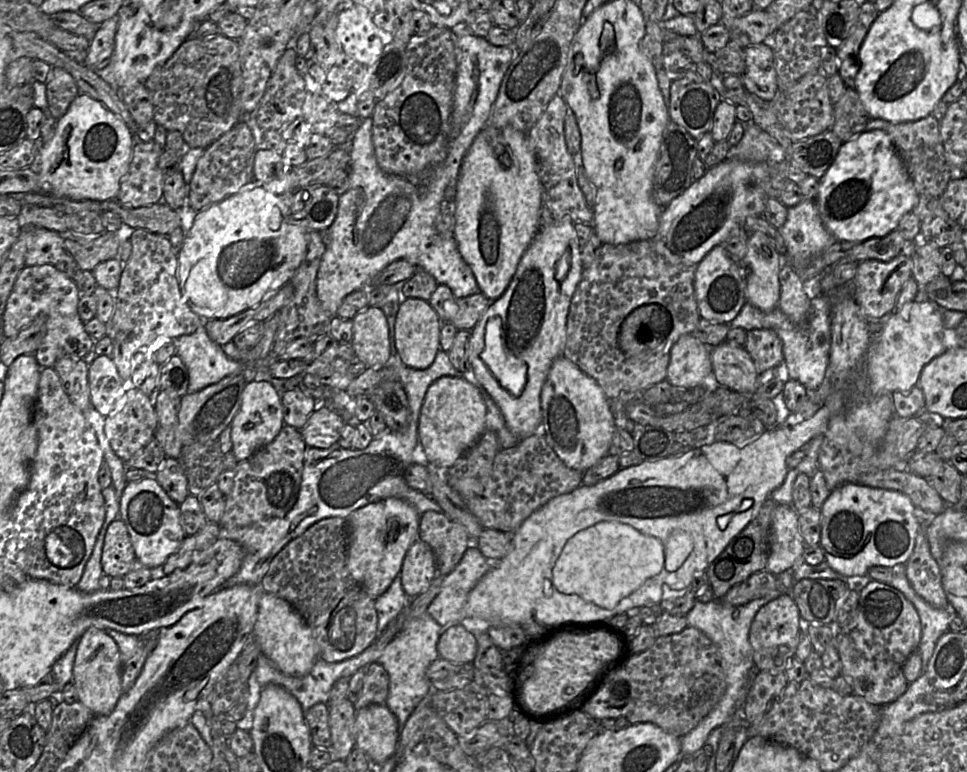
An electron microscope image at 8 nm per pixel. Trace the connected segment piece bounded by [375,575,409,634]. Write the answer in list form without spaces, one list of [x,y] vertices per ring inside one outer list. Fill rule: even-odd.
[[[398,575],[389,588],[375,599],[378,634],[404,609],[408,598],[403,590],[401,577]]]

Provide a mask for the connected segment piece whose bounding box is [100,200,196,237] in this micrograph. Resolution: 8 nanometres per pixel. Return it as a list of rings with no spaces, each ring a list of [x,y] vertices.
[[[107,200],[100,202],[100,210],[117,214],[133,230],[145,230],[164,237],[182,237],[187,234],[196,215],[190,205],[187,210],[175,211],[164,202],[133,209],[117,200]]]

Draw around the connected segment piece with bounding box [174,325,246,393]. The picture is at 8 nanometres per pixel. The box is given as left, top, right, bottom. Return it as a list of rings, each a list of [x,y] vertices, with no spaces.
[[[203,325],[197,326],[192,333],[174,337],[175,353],[179,355],[188,372],[188,392],[199,391],[217,383],[231,374],[239,374],[246,364],[232,360],[226,356],[221,345],[213,341]]]

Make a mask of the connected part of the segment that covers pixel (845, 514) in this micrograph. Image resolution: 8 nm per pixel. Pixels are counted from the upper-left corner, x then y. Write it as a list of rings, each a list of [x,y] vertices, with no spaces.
[[[857,482],[844,483],[832,490],[820,511],[820,546],[825,561],[847,577],[847,582],[852,584],[850,589],[862,585],[873,566],[905,564],[913,552],[921,521],[927,524],[931,517],[900,491]]]

